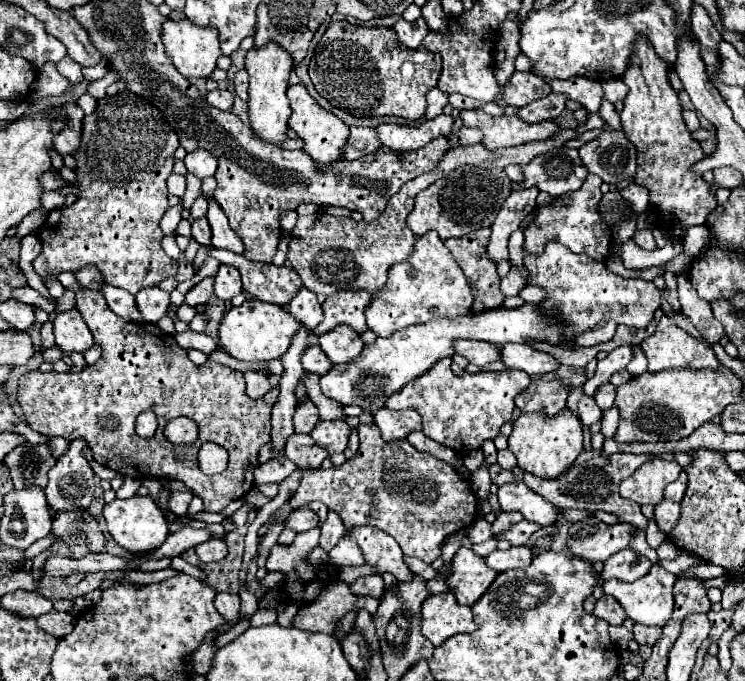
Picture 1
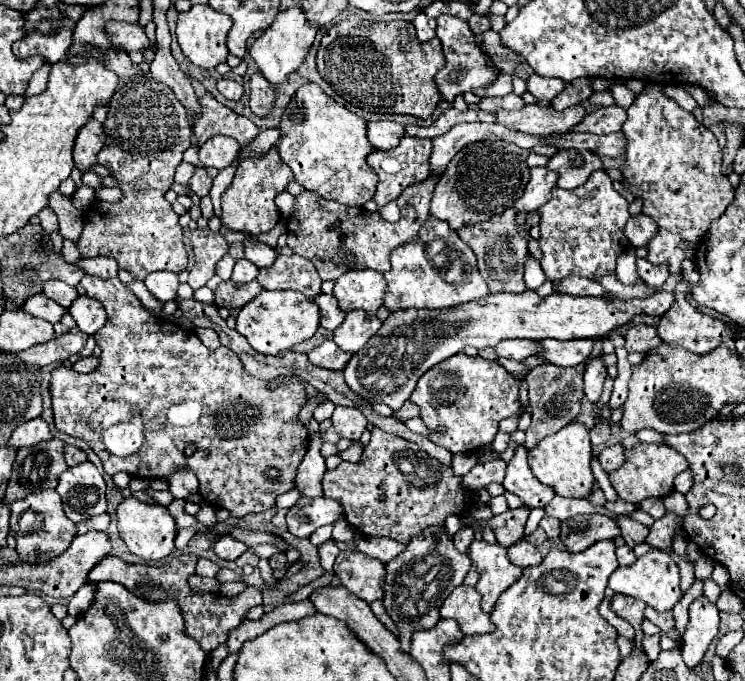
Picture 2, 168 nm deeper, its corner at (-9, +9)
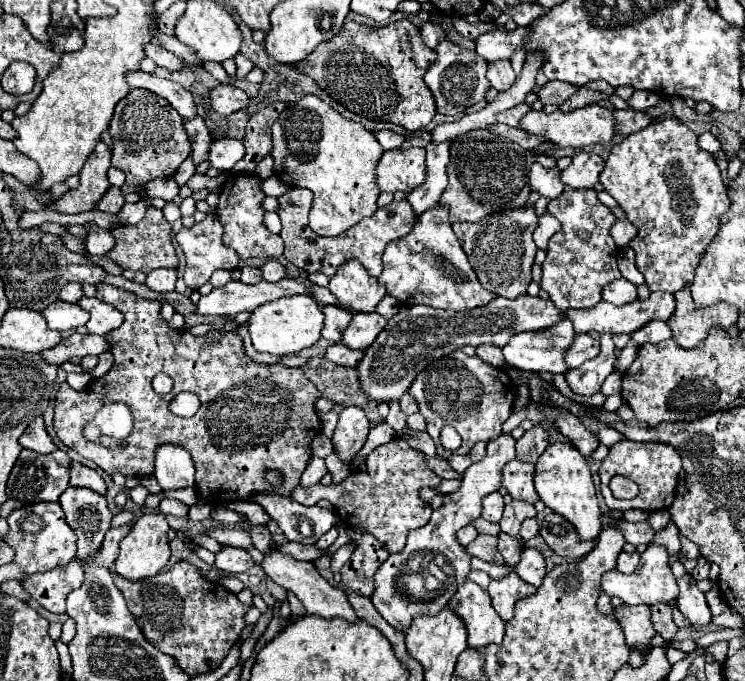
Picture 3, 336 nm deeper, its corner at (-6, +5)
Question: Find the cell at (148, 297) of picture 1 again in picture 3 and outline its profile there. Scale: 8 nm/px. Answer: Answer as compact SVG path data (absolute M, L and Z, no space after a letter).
M155 269L151 273L147 273L147 281L145 285L157 293L167 293L175 289L175 281L177 281L177 271L173 269Z

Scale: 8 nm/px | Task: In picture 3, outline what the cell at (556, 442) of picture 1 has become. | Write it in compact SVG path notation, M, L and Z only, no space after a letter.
M553 443L545 449L545 453L539 457L535 467L535 489L541 497L541 501L565 517L569 523L575 525L579 541L595 541L601 533L601 509L595 495L595 485L591 479L589 465L585 457L573 445L567 443Z

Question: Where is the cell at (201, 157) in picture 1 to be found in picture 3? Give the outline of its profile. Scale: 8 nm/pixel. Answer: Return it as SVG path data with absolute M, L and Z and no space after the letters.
M219 139L211 143L211 151L209 151L209 163L211 167L217 167L219 171L229 171L233 169L233 165L237 161L241 161L245 157L245 147L243 141L239 139Z

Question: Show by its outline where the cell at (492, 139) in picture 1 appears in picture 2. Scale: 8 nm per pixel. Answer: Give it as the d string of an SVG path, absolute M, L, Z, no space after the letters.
M524 105L524 109L520 111L498 109L494 115L496 115L496 121L508 129L542 137L550 133L568 133L576 123L582 121L586 111L582 105L568 107L560 113L554 111L552 107Z

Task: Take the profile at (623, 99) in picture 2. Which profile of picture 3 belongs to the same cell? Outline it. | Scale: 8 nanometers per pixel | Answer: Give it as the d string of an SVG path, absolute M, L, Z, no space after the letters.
M635 91L633 97L627 101L635 111L645 111L649 107L653 107L661 97L657 93L651 93L651 91Z

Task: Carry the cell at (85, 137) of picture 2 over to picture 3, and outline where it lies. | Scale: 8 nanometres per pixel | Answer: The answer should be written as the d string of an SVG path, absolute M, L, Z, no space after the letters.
M99 141L95 151L87 157L83 169L79 171L79 177L81 177L79 187L67 191L51 209L57 213L93 211L95 205L111 187L107 179L109 167L111 167L111 151L103 141Z

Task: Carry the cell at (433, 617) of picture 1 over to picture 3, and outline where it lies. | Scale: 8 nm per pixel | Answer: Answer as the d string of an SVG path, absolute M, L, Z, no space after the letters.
M465 581L461 589L451 597L449 607L465 621L469 631L469 647L485 647L501 643L505 635L505 621L497 617L485 589L473 581Z

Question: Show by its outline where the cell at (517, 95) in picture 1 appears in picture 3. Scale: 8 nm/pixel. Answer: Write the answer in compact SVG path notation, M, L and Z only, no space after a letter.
M549 81L539 93L537 93L537 97L539 97L539 101L543 103L543 105L547 105L547 103L553 103L553 105L561 105L561 103L565 103L573 93L577 93L577 85L569 85L569 83L565 83L565 81Z

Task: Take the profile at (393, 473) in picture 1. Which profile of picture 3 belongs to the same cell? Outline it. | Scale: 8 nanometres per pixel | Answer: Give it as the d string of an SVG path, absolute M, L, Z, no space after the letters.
M395 437L393 441L369 453L365 473L361 471L351 473L343 483L329 485L329 487L321 483L311 487L297 485L291 497L301 505L317 505L319 499L329 499L347 527L365 529L375 539L385 543L385 547L391 553L397 553L405 547L407 533L423 527L433 513L433 509L419 497L419 489L437 487L439 483L441 483L441 477L437 477L427 467L425 457L413 449L407 451L407 441L403 441L401 437Z

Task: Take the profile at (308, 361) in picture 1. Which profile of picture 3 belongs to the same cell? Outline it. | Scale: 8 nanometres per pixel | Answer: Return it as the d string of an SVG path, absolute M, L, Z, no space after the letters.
M337 343L337 345L333 345L333 347L327 349L327 355L325 355L325 357L327 357L329 361L337 363L337 365L357 367L359 361L361 361L361 357L363 357L363 353L365 353L365 351L353 351L353 349L349 349L347 345Z

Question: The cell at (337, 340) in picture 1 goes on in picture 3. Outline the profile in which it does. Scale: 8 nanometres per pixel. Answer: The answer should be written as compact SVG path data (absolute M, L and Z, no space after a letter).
M355 313L349 329L343 333L343 345L349 349L367 349L385 325L387 319L377 313Z

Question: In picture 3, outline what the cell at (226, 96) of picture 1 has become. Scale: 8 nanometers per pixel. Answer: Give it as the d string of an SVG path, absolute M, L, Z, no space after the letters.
M217 85L215 89L211 89L209 99L211 99L211 107L219 115L231 115L249 105L247 93L235 85Z

